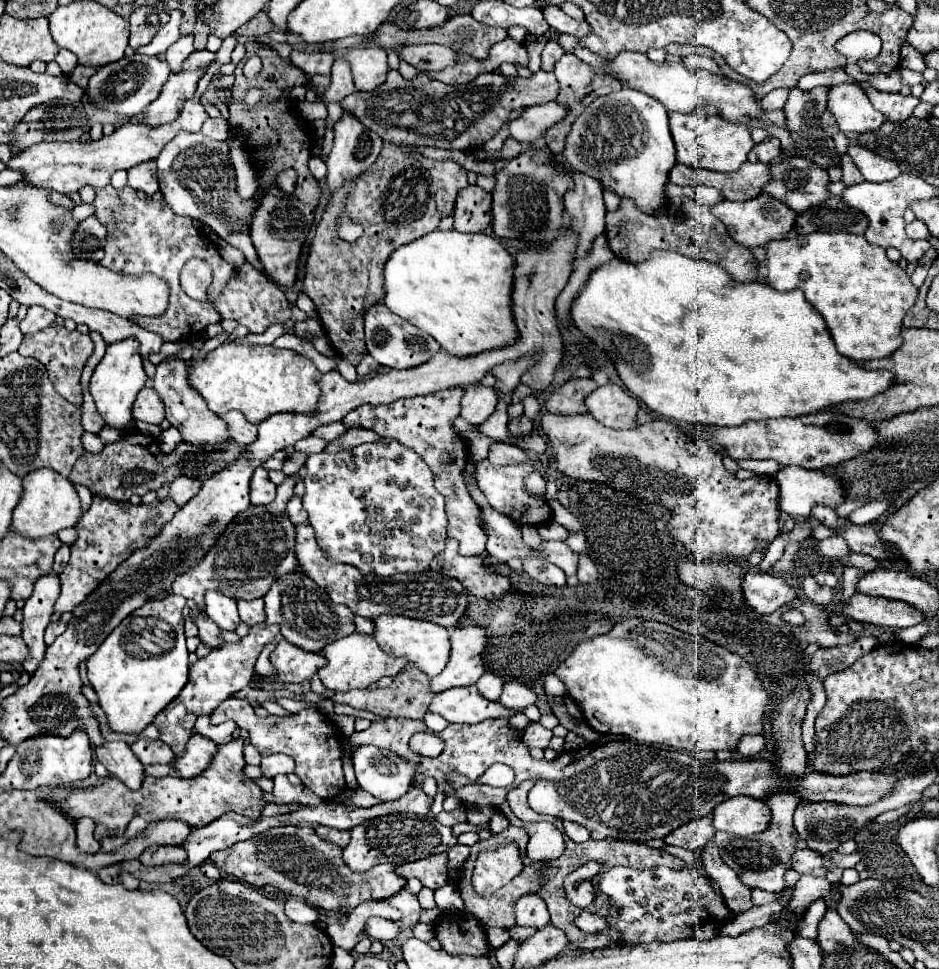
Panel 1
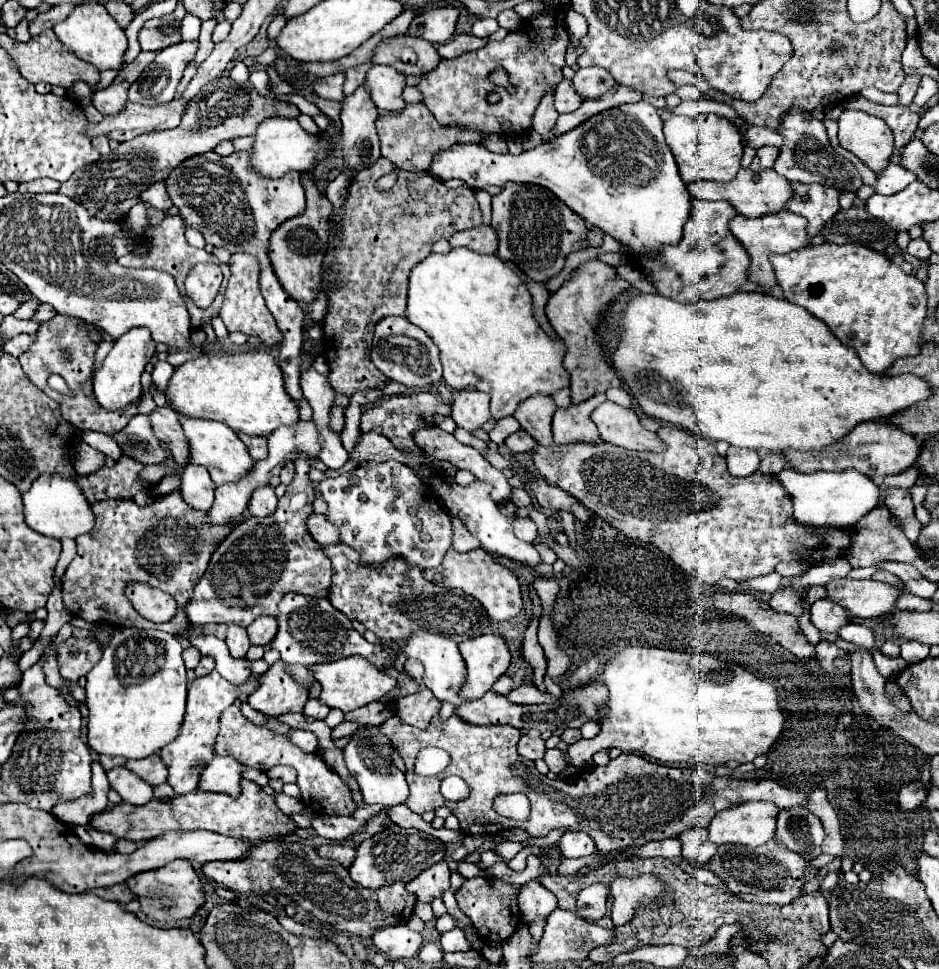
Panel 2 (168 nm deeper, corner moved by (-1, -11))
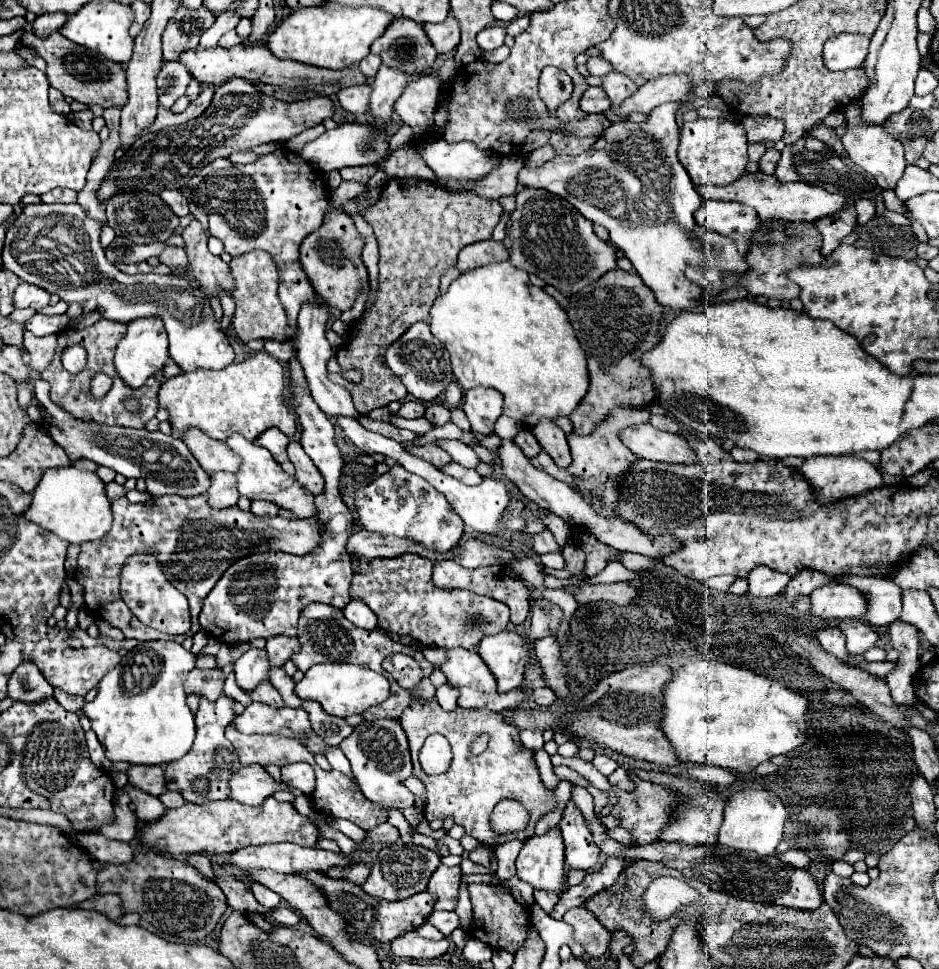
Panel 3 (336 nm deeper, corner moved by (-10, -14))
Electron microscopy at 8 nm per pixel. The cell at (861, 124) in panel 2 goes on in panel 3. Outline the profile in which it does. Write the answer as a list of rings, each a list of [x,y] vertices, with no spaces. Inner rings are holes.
[[[852,102],[844,108],[846,114],[846,134],[842,136],[842,144],[844,150],[848,154],[848,158],[862,166],[868,174],[872,174],[878,182],[880,188],[896,188],[896,182],[902,178],[904,168],[906,168],[906,160],[904,160],[904,148],[900,144],[900,140],[896,140],[894,136],[888,136],[888,132],[882,126],[876,124],[864,124],[864,120],[860,120],[860,102]]]

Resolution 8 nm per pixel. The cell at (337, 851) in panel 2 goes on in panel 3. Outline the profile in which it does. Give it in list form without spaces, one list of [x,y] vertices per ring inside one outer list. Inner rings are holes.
[[[364,862],[352,864],[352,868],[332,868],[332,872],[328,872],[328,876],[332,876],[332,878],[346,878],[354,884],[364,884],[368,874],[370,874],[370,868]]]

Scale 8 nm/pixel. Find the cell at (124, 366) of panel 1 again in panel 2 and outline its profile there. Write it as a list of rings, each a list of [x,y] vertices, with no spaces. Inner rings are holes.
[[[141,327],[141,329],[131,329],[119,339],[115,339],[113,349],[101,363],[101,369],[97,369],[93,377],[95,385],[95,397],[105,409],[123,409],[125,405],[133,403],[135,399],[141,397],[141,373],[145,371],[145,365],[151,361],[155,355],[155,341],[151,339],[151,333]]]

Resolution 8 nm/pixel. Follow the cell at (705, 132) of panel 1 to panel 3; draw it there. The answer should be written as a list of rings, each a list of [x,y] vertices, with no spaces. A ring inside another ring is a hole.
[[[696,118],[692,122],[684,122],[680,128],[680,146],[678,146],[678,160],[690,174],[696,186],[714,184],[726,186],[744,176],[748,154],[746,154],[746,130],[742,124],[730,120],[706,120]]]

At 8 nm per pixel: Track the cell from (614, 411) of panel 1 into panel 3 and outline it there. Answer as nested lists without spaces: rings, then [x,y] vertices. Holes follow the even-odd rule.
[[[650,424],[628,426],[618,436],[638,458],[680,464],[696,462],[696,452],[686,444],[680,434],[662,432]]]

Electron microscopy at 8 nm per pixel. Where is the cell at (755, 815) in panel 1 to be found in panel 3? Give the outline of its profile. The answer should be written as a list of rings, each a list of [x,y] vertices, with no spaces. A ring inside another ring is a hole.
[[[742,790],[728,798],[724,808],[724,822],[718,832],[718,842],[736,850],[752,850],[760,856],[772,856],[784,834],[786,808],[780,800],[772,798],[768,790]]]

